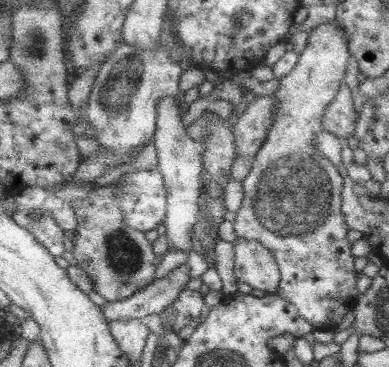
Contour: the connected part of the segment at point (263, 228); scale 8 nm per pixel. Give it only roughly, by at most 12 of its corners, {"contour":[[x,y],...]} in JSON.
{"contour":[[321,22],[278,78],[232,226],[332,330],[357,296],[342,179],[315,149],[343,80]]}

